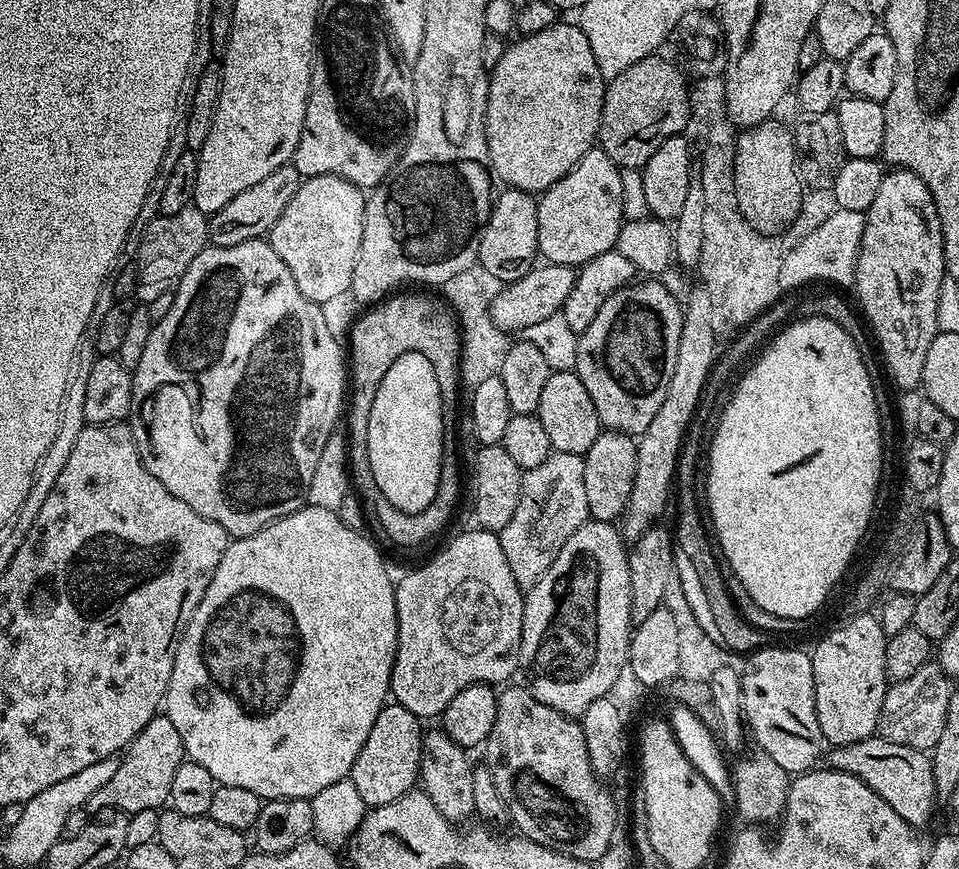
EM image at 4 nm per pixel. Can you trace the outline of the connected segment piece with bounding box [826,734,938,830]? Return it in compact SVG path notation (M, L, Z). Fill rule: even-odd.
M879 734L870 735L862 742L835 745L831 751L826 756L831 767L839 772L854 774L854 778L866 782L866 786L870 786L870 790L874 790L878 798L882 798L890 806L894 806L898 814L902 814L911 828L923 830L931 822L938 797L932 761L927 751L898 746L898 742L890 742Z

